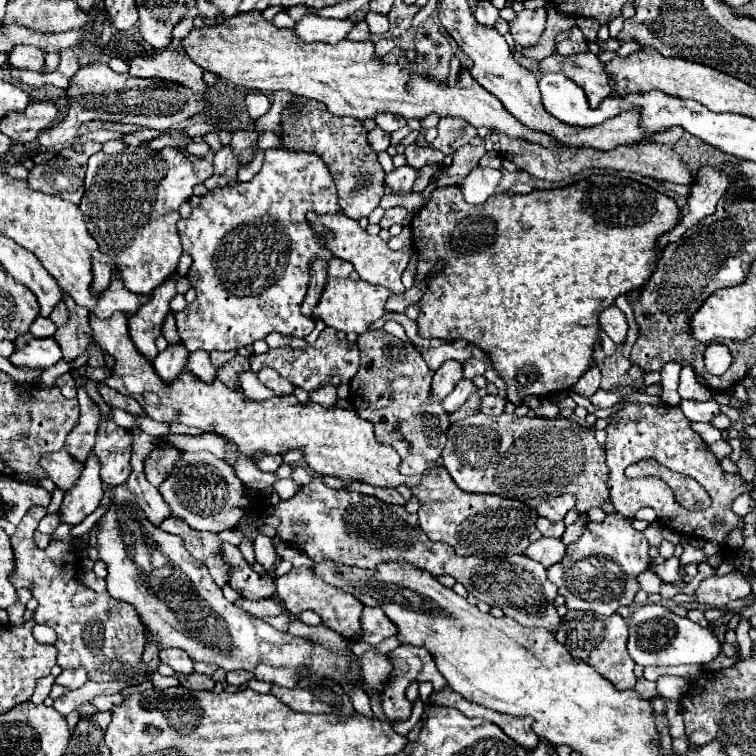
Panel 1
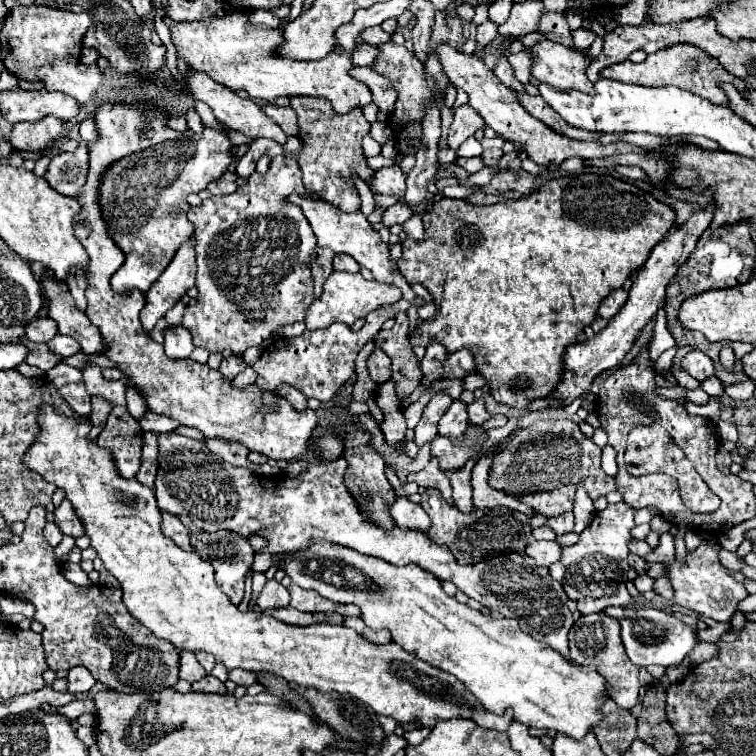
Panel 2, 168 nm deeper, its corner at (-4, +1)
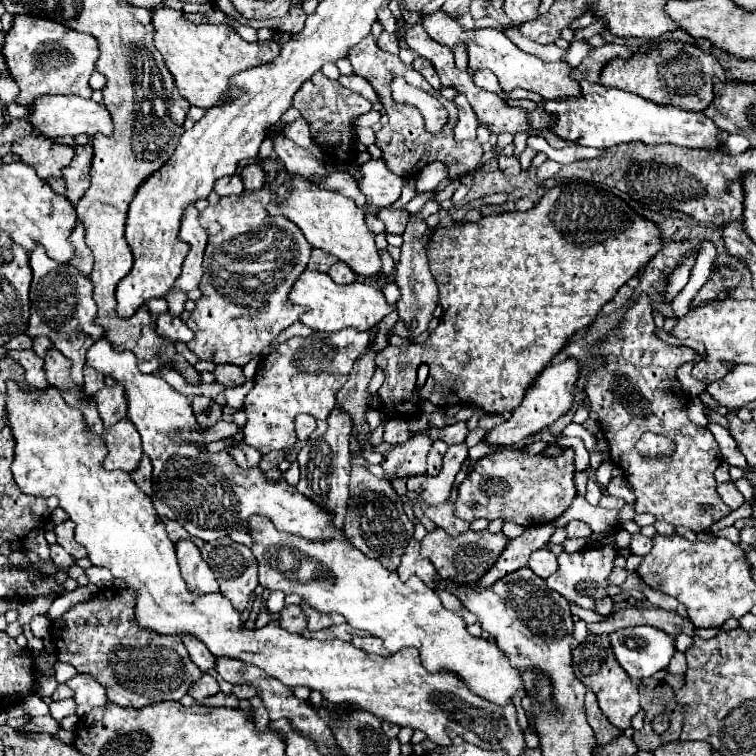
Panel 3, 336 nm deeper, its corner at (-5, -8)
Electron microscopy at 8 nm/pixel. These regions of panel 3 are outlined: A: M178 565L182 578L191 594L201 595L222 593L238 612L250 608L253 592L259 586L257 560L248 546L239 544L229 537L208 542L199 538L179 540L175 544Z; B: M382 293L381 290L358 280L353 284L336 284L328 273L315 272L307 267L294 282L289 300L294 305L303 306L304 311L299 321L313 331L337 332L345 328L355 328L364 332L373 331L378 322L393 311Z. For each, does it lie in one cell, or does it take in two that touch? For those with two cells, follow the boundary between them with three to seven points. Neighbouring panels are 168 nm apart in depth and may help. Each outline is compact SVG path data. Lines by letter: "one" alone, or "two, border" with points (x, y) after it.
A: two, border (190, 538), (199, 550), (201, 557), (213, 572), (220, 592)
B: one

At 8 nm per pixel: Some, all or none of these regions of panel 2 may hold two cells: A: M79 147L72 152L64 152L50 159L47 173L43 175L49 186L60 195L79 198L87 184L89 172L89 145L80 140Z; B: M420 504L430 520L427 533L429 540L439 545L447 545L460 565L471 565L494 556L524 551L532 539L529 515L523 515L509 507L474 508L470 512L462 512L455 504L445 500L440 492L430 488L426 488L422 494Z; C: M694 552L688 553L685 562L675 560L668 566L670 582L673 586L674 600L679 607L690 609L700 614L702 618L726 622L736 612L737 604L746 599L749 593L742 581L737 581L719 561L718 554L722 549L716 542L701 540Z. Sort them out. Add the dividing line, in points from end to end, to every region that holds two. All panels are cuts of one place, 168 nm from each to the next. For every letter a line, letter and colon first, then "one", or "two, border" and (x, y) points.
A: one
B: one
C: one

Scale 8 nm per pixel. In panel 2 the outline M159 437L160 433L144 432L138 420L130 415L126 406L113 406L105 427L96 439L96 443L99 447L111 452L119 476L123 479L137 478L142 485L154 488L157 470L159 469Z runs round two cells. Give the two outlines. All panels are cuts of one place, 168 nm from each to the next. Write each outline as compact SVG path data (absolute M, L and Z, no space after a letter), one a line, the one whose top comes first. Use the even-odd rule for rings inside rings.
M113 406L97 445L111 452L114 465L123 479L136 478L141 465L144 431L126 406Z
M146 431L143 436L141 465L136 478L142 485L154 488L157 470L159 469L160 433Z

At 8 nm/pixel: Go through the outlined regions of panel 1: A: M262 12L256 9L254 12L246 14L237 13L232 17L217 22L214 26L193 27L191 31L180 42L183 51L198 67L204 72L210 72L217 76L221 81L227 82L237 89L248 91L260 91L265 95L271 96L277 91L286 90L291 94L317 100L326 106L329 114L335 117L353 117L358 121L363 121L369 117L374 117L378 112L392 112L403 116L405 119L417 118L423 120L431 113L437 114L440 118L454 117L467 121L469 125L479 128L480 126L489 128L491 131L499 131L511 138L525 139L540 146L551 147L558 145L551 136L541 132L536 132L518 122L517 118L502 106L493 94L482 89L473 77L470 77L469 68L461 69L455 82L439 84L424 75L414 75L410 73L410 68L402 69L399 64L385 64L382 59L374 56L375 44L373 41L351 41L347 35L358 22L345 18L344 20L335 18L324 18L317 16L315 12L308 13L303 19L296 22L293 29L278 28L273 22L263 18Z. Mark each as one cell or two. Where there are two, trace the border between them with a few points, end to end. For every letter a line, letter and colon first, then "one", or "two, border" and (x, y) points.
A: two, border (293, 29), (303, 41), (308, 42), (320, 40), (334, 44), (341, 39), (346, 39)

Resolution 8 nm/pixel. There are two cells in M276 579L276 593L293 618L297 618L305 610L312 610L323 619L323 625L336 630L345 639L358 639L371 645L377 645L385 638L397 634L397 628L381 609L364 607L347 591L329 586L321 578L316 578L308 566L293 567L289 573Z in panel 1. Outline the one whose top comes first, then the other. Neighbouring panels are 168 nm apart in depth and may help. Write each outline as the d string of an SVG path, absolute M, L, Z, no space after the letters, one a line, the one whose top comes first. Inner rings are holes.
M308 566L293 567L289 573L276 579L276 593L293 618L305 610L312 610L323 619L323 625L336 630L345 639L356 639L360 635L360 617L364 606L347 591L329 586L321 578L316 578Z
M364 607L360 617L360 635L356 639L367 644L379 644L385 638L395 636L397 628L381 609Z

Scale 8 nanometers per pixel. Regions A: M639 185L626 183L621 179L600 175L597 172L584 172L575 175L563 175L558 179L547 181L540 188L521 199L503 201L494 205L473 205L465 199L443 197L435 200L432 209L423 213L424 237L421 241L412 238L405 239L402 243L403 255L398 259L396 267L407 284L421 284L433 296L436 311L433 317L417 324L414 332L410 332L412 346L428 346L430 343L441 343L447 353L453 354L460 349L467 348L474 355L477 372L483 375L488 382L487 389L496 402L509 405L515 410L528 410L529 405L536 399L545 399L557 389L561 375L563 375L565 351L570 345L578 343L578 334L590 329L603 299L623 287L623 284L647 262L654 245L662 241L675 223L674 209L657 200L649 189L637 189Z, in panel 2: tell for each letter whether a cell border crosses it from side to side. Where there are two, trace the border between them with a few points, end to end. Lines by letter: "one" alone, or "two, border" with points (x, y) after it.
A: one

